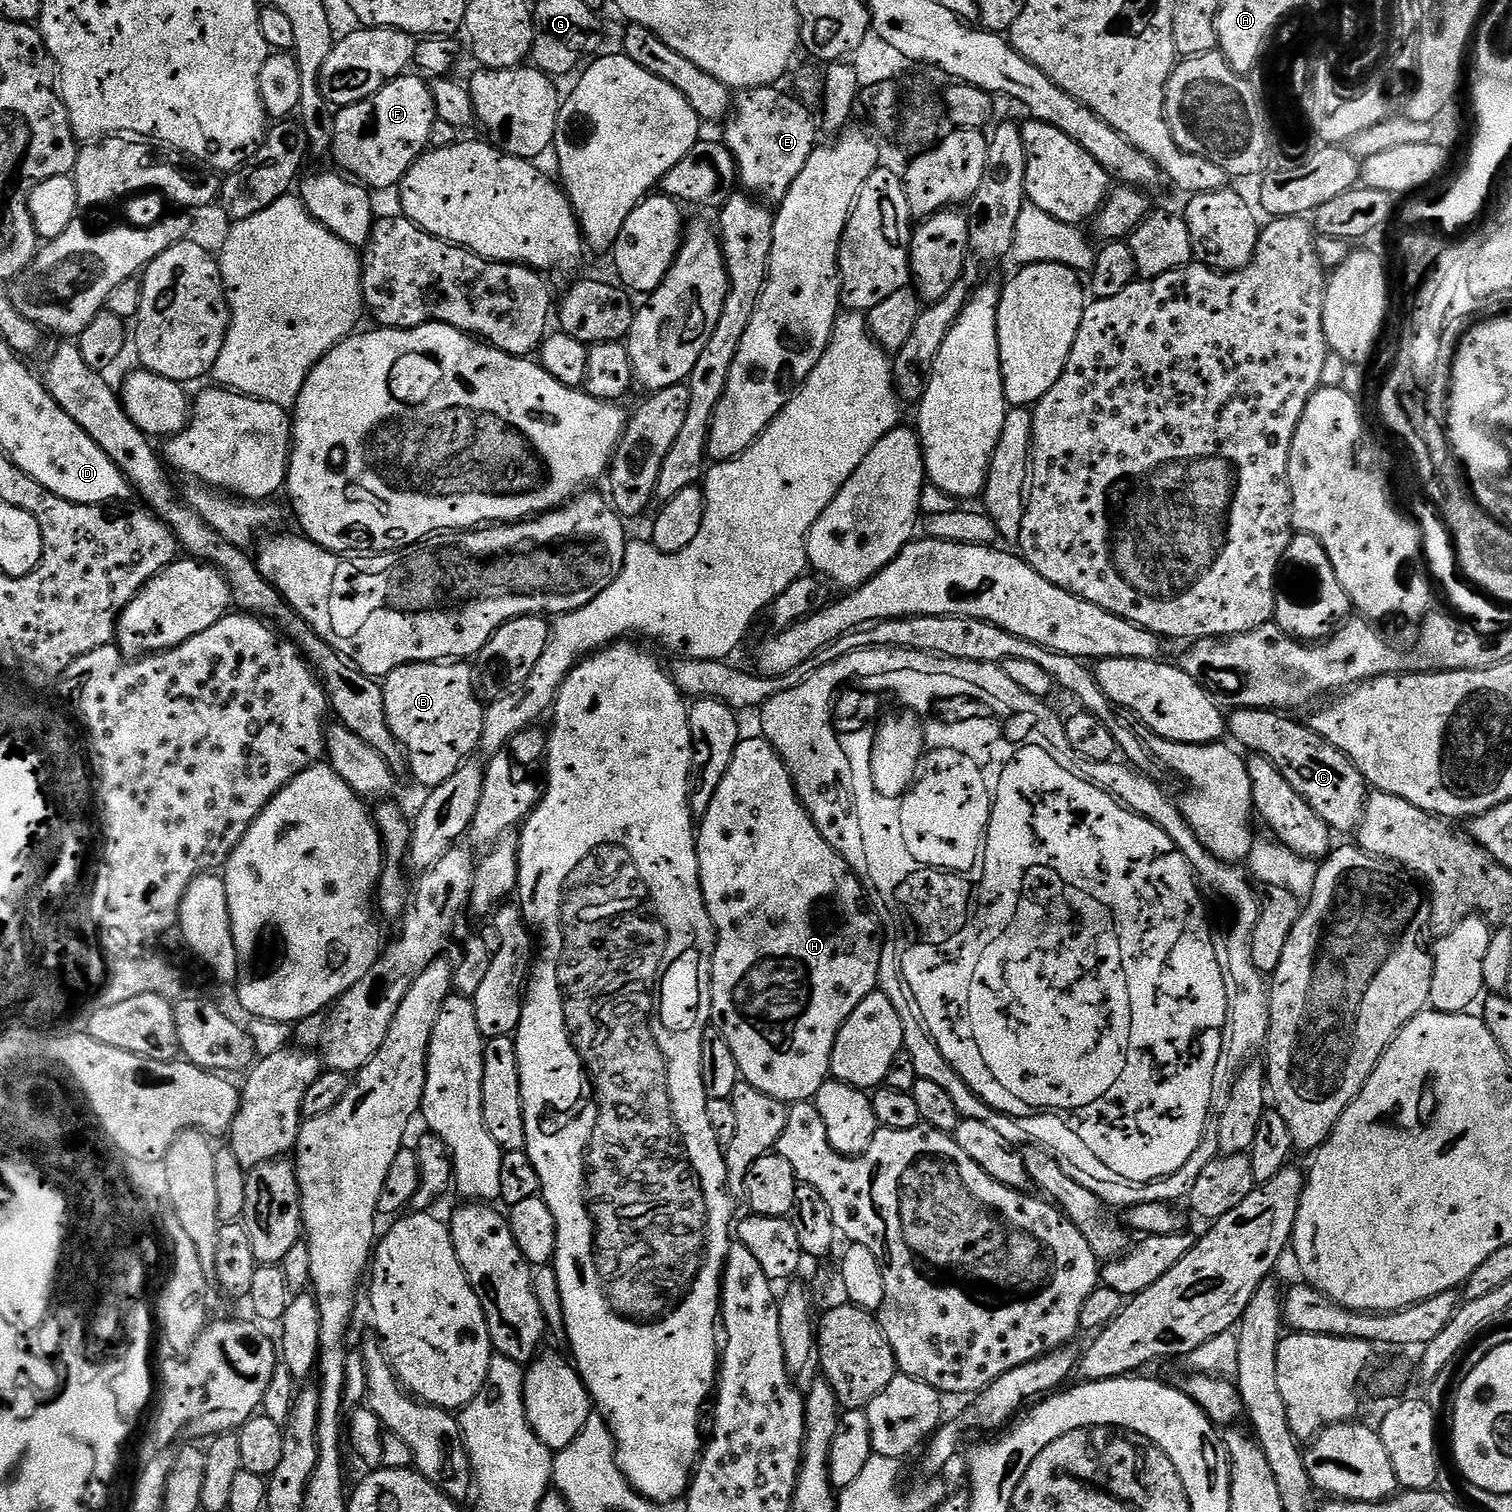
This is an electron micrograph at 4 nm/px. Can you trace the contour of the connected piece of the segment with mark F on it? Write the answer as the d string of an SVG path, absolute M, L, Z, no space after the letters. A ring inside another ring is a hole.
M412 75L399 76L389 84L382 85L380 91L375 92L370 98L336 112L330 156L336 159L337 169L343 170L349 177L355 178L369 189L395 189L410 170L410 166L414 166L416 159L429 147L430 128L437 120L434 98L429 81L419 80Z

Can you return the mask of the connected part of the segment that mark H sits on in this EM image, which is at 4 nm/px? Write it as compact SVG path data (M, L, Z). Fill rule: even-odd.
M755 734L741 739L734 750L734 758L730 758L730 770L718 782L718 790L714 790L714 802L710 802L710 810L699 821L696 834L696 853L700 867L700 885L712 925L716 927L716 952L712 955L712 1019L711 1023L730 1042L730 1050L734 1050L734 1062L738 1062L738 1070L743 1083L762 1090L762 1094L770 1094L770 1098L778 1098L789 1106L815 1101L818 1090L825 1080L829 1079L832 1067L830 1058L834 1050L834 1042L838 1038L838 1030L854 1014L854 1006L862 1002L871 992L877 991L880 979L880 959L883 954L882 924L876 921L864 909L864 888L859 876L844 861L843 856L818 834L818 826L810 818L810 814L800 802L792 775L784 764L784 759L772 748L772 743L763 735Z

